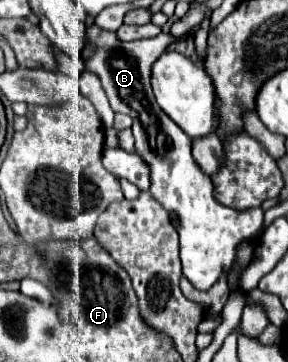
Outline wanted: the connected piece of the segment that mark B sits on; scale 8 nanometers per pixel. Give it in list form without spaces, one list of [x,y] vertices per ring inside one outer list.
[[[96,25],[88,29],[88,39],[96,45],[96,53],[90,63],[84,63],[88,71],[96,73],[102,81],[102,87],[108,95],[110,107],[114,111],[126,113],[134,119],[134,147],[150,171],[150,195],[166,209],[178,217],[178,235],[180,235],[180,261],[184,277],[196,289],[210,289],[222,273],[230,273],[236,263],[238,247],[244,241],[256,245],[264,231],[264,211],[236,211],[222,207],[214,199],[214,185],[208,175],[194,163],[190,155],[190,137],[158,107],[152,87],[150,87],[150,67],[162,51],[166,51],[172,41],[170,35],[160,33],[156,37],[138,39],[122,43],[116,39],[116,33],[102,31]]]

